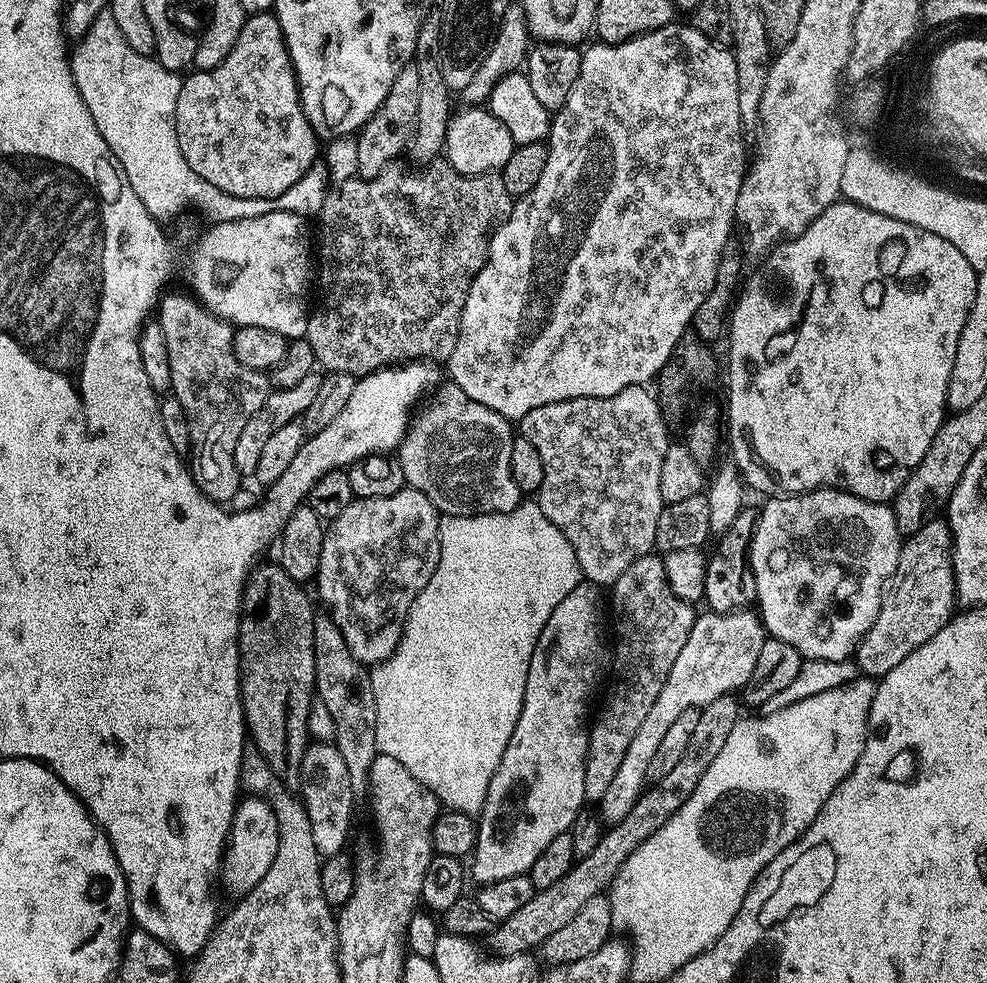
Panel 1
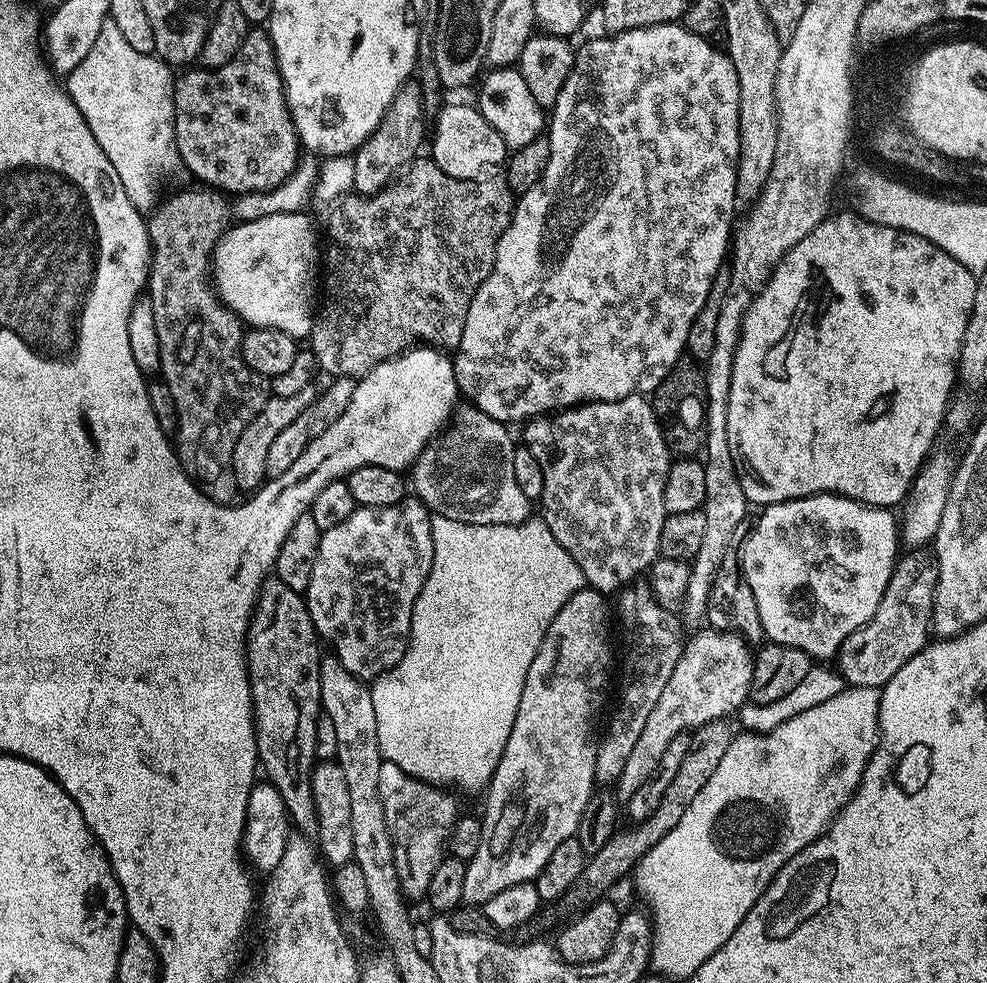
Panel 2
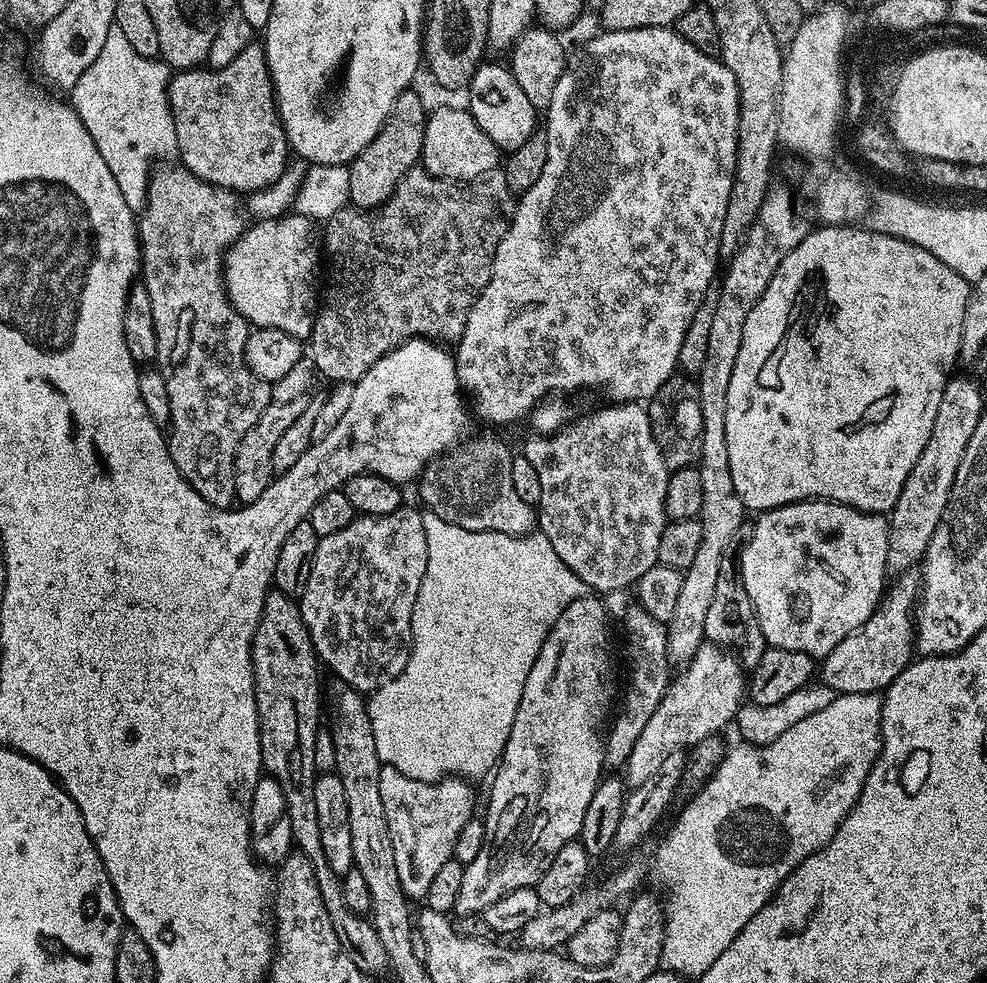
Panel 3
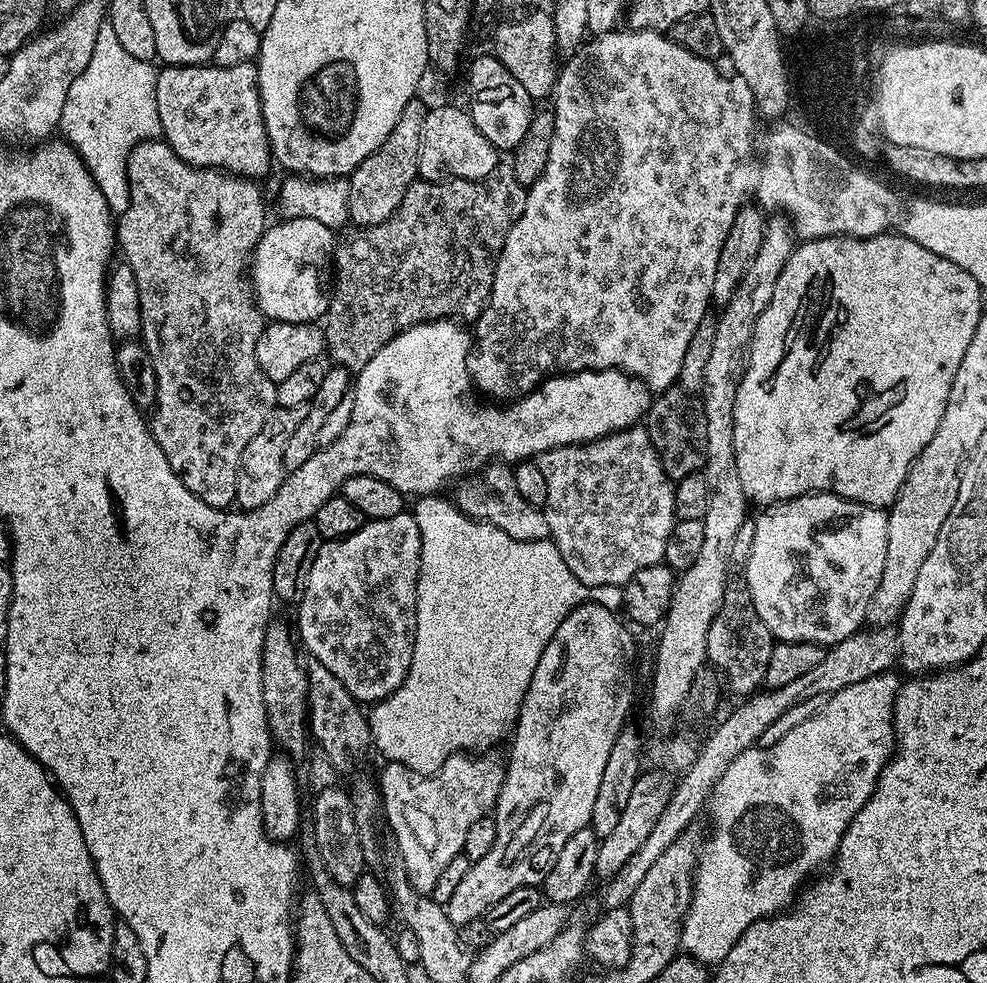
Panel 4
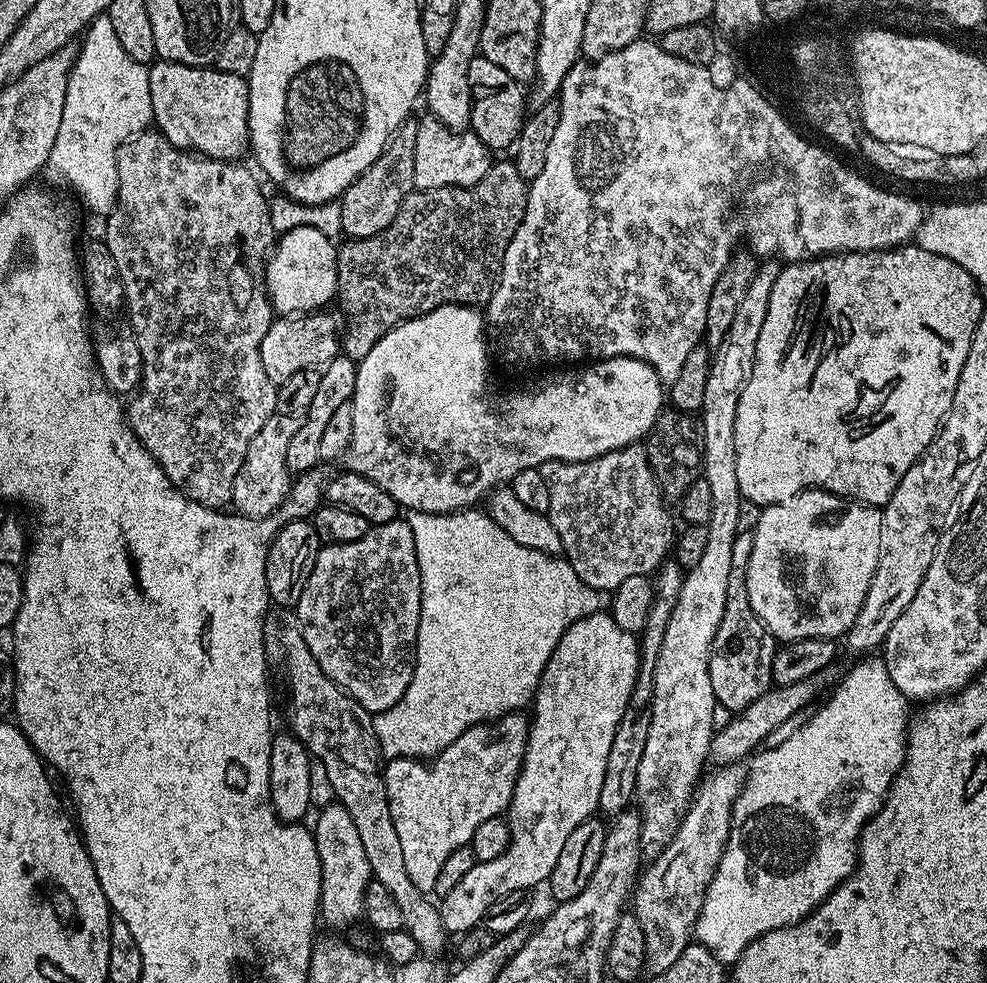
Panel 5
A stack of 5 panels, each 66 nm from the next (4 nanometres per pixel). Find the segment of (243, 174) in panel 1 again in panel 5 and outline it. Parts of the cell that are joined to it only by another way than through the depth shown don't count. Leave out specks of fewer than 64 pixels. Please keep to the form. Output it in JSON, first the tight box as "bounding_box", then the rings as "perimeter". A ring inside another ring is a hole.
{"bounding_box":[148,59,250,160],"perimeter":[[[157,59],[148,68],[150,78],[150,106],[155,127],[174,146],[185,152],[209,156],[212,160],[241,159],[243,152],[250,148],[248,139],[248,81],[243,76],[226,74],[215,66],[192,68],[189,64],[179,64],[173,60]]]}

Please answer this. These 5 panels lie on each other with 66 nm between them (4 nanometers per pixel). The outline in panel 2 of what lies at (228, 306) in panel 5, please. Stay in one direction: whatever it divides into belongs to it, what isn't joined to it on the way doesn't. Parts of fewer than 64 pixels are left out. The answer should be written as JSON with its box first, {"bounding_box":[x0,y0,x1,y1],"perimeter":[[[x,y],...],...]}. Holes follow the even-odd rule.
{"bounding_box":[147,191,269,505],"perimeter":[[[207,191],[204,192],[188,192],[174,197],[168,204],[168,208],[161,207],[155,211],[156,217],[147,221],[148,236],[152,241],[154,255],[150,261],[150,292],[152,288],[152,297],[150,303],[154,310],[154,326],[158,334],[158,342],[160,343],[160,369],[162,377],[168,383],[168,392],[172,395],[172,400],[176,403],[176,412],[180,415],[180,444],[178,440],[178,455],[180,457],[180,465],[184,468],[184,473],[194,481],[200,491],[208,495],[216,504],[227,505],[232,495],[238,492],[236,479],[234,478],[234,470],[232,469],[232,459],[234,458],[234,446],[238,446],[238,438],[242,438],[242,430],[246,430],[246,426],[250,426],[250,422],[262,410],[262,406],[268,400],[269,393],[266,391],[266,384],[261,377],[249,370],[246,362],[240,357],[240,337],[242,335],[242,324],[236,313],[229,311],[217,300],[210,288],[203,284],[204,274],[208,274],[210,270],[210,253],[213,245],[216,244],[221,234],[225,231],[224,214],[226,218],[226,208],[219,204],[212,195]]]}

